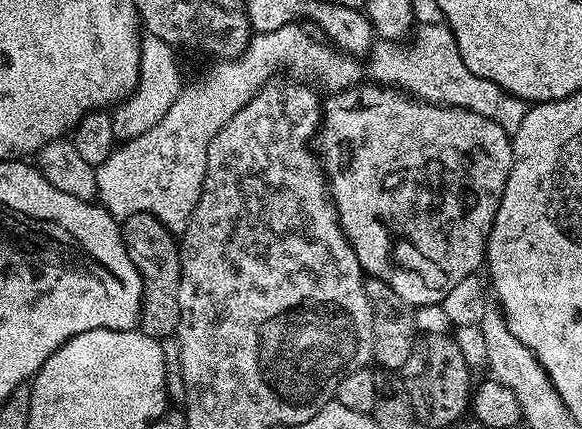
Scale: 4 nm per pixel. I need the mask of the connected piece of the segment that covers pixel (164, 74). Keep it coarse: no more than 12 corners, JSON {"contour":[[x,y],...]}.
{"contour":[[146,35],[136,87],[113,106],[119,142],[152,131],[182,93],[179,54]]}

